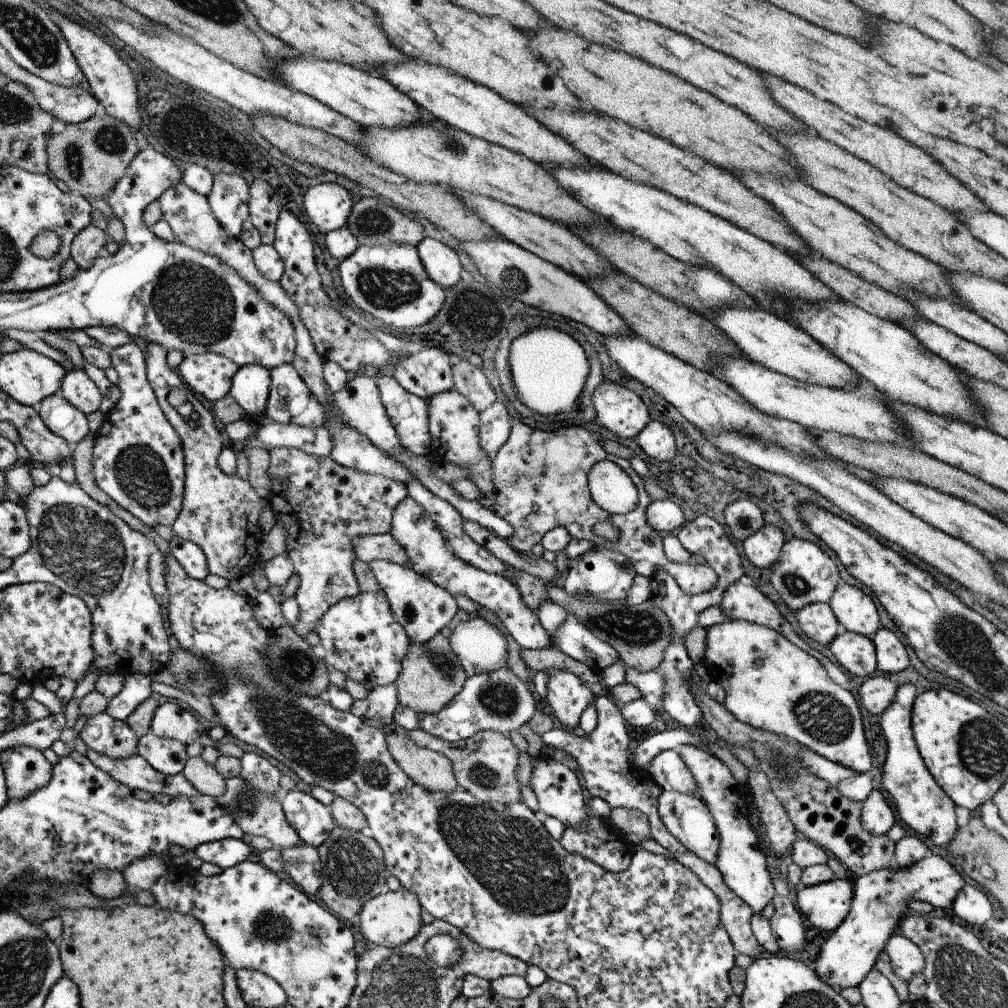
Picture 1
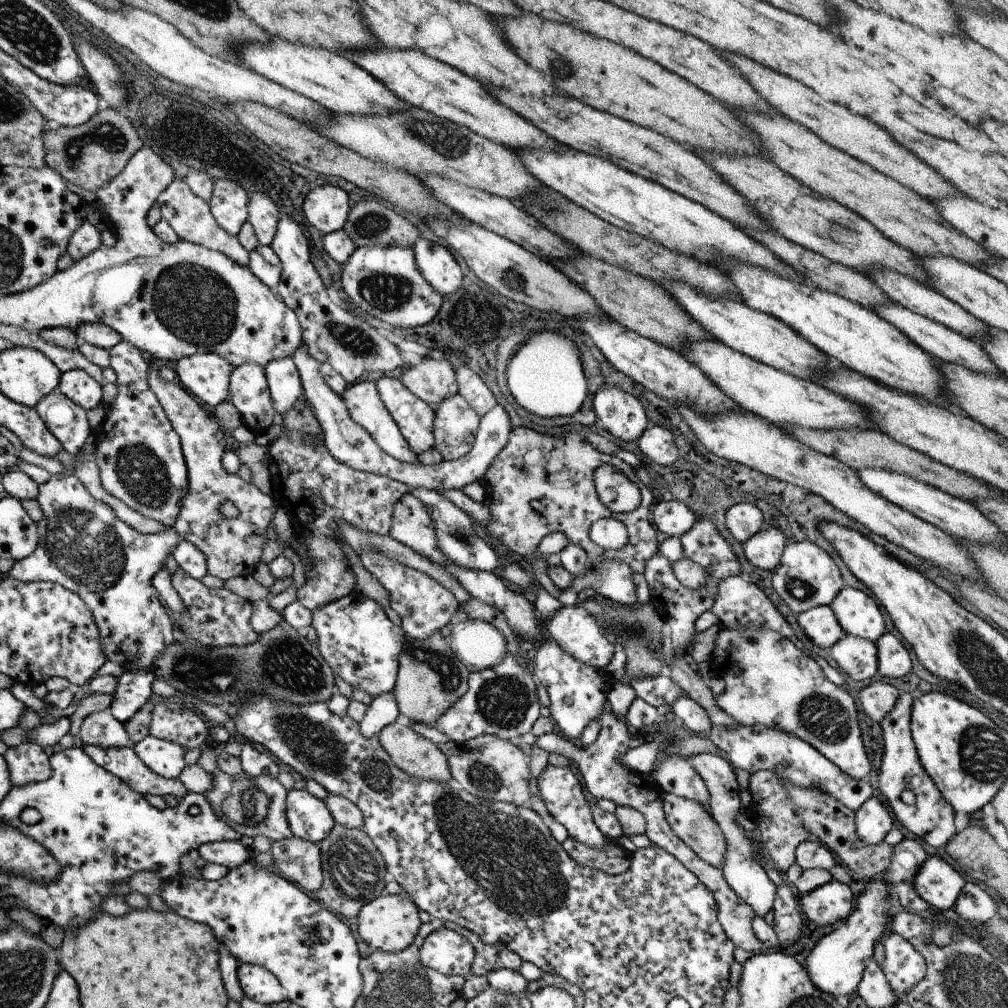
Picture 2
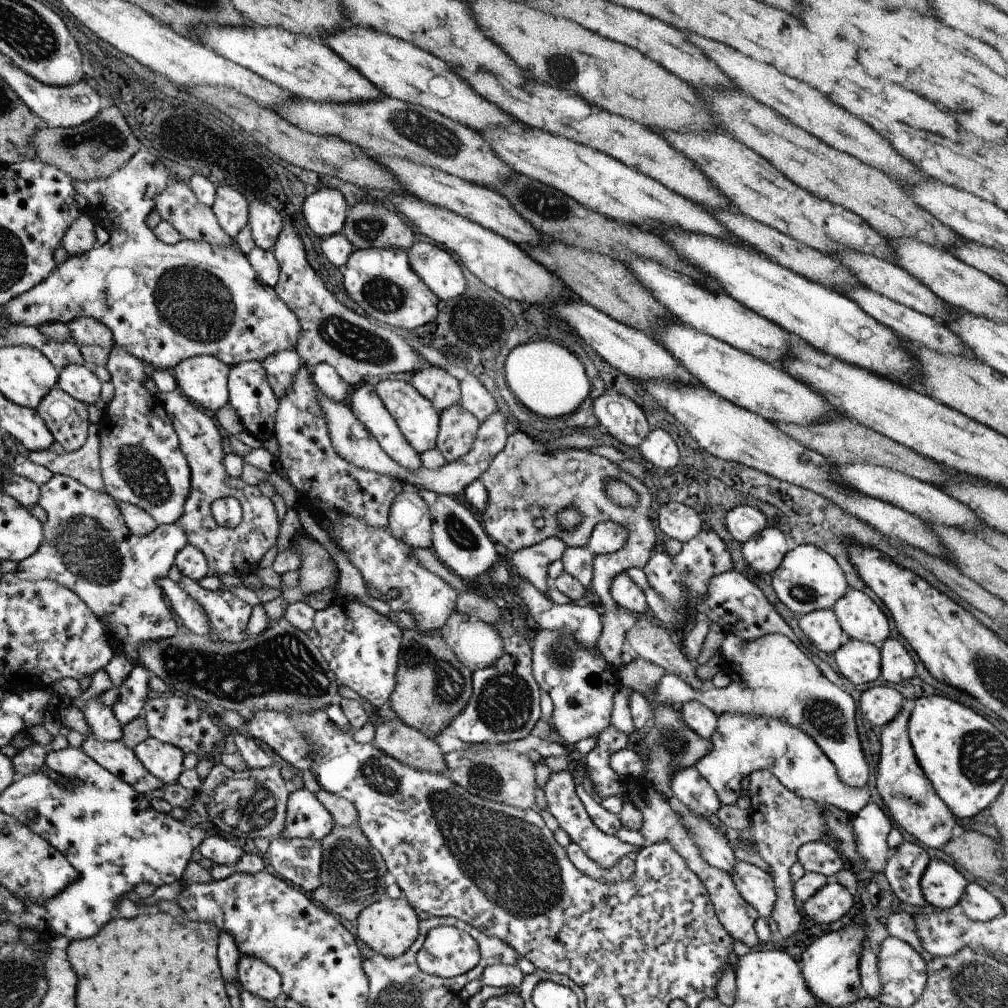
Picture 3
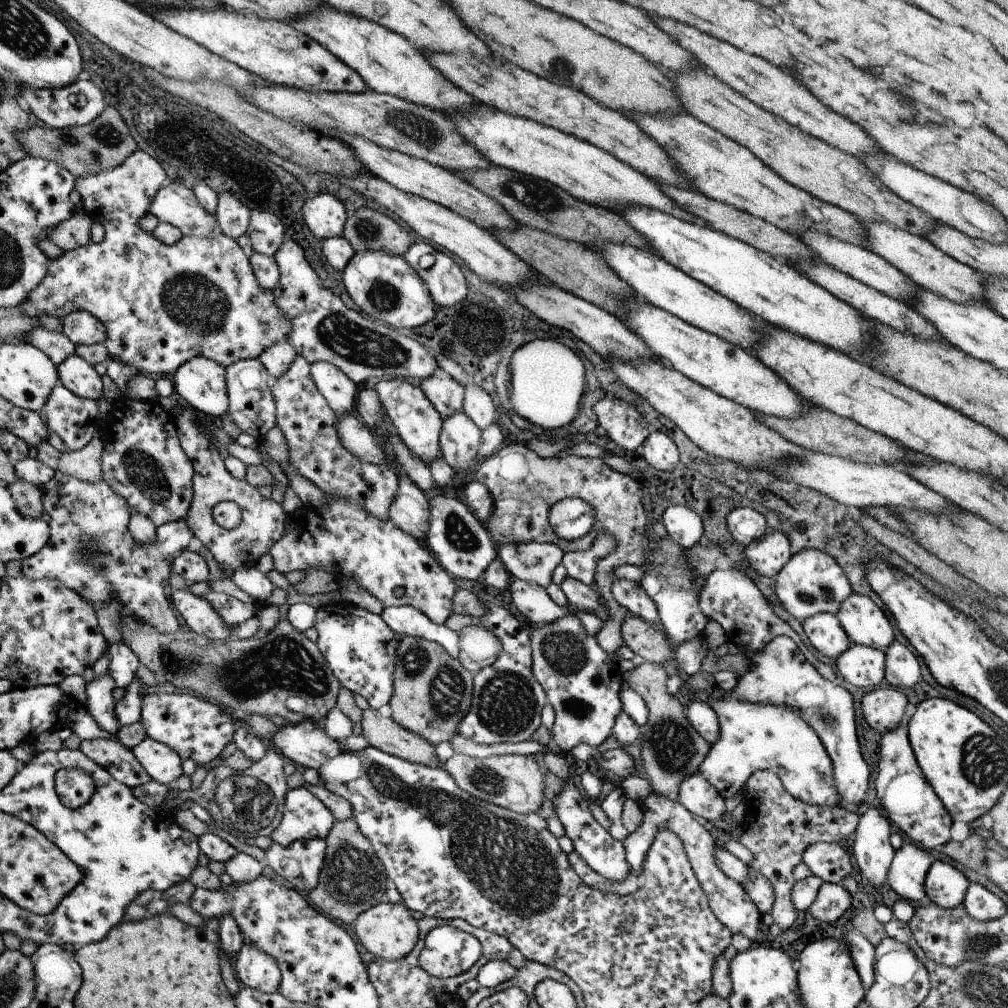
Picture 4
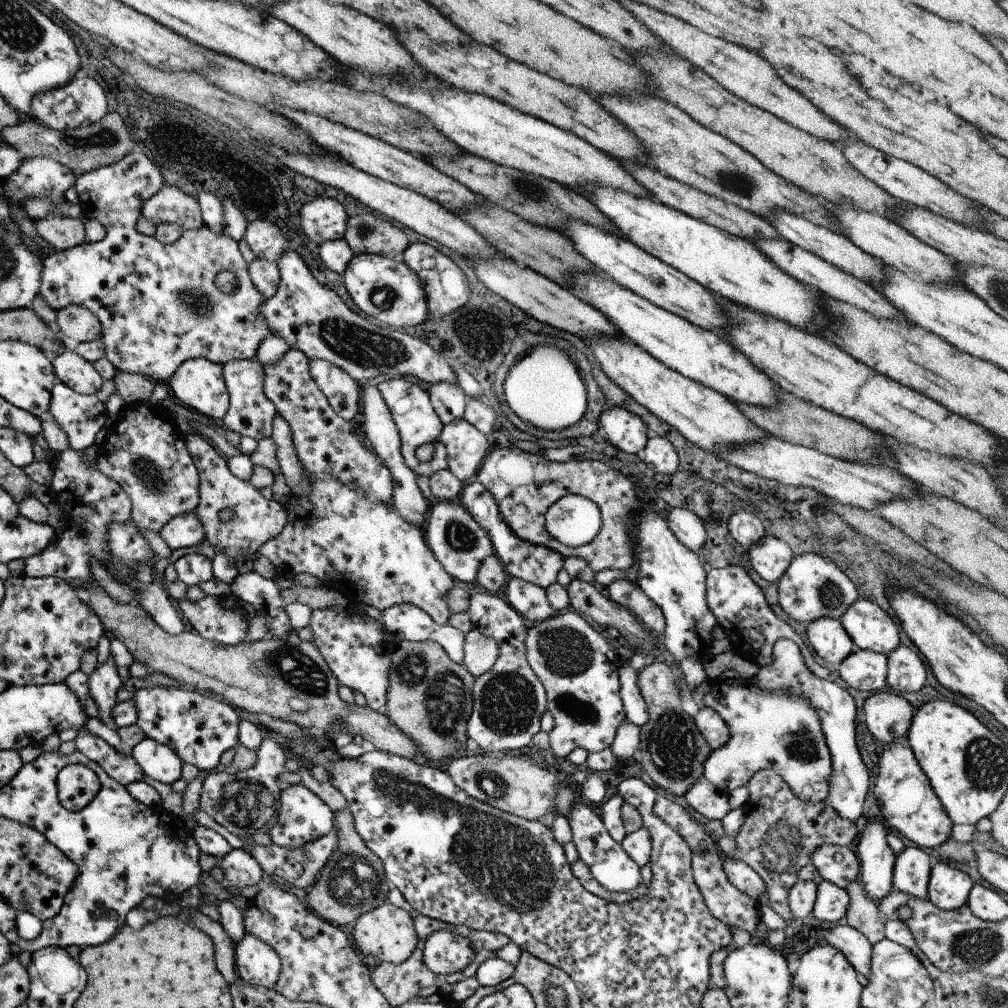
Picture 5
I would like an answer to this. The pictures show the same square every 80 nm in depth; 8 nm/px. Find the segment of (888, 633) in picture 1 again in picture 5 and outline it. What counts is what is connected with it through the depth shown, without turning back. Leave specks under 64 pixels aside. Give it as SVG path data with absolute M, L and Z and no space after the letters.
M900 644L887 654L887 683L896 692L916 692L926 684L926 668L920 656Z

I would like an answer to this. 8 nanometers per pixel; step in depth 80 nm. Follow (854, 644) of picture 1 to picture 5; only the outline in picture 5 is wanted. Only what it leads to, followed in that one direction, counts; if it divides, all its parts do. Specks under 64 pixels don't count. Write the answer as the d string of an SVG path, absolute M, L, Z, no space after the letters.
M858 649L839 664L839 674L852 688L882 690L887 684L887 655Z

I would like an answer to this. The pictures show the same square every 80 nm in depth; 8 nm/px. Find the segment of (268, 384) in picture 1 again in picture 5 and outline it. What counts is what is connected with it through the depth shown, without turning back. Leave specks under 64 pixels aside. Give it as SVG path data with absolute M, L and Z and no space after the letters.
M236 359L224 366L224 379L229 389L229 410L221 424L226 429L236 431L240 436L251 436L254 440L265 439L272 434L272 421L276 418L277 407L266 396L265 368L261 361L254 359Z

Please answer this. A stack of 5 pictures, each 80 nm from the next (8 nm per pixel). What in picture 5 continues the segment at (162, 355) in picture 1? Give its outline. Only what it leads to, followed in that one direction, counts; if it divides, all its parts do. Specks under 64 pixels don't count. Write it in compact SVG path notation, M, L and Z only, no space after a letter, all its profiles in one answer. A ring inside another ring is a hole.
M193 430L184 435L190 456L196 462L197 471L200 473L200 502L193 513L202 523L205 539L214 546L216 553L222 552L231 559L243 555L253 561L260 555L262 546L270 539L276 539L289 522L285 504L274 498L264 498L250 481L240 480L229 466L224 464L224 458L210 446L208 440L194 434ZM224 508L232 510L234 514L233 519L227 523L223 523L218 517L218 512Z

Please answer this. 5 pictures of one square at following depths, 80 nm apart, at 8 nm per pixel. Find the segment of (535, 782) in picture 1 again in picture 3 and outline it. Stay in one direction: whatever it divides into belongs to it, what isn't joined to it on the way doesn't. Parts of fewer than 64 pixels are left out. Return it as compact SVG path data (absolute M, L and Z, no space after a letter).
M569 770L563 772L554 772L550 774L546 786L544 786L544 793L546 794L546 802L548 803L548 811L554 816L558 825L568 834L571 842L576 846L582 848L582 852L594 860L596 864L600 864L602 868L612 868L614 864L618 864L618 860L622 860L624 856L631 856L638 852L636 846L622 842L616 835L610 836L605 834L594 825L594 822L588 816L584 805L578 794L576 794L576 786L574 777Z

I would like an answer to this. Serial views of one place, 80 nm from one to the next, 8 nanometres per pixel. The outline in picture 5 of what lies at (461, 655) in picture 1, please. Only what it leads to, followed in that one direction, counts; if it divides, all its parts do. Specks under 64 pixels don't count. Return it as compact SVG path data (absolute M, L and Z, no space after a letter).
M473 628L465 633L463 651L462 664L474 678L478 678L494 666L499 655L499 646L493 638Z

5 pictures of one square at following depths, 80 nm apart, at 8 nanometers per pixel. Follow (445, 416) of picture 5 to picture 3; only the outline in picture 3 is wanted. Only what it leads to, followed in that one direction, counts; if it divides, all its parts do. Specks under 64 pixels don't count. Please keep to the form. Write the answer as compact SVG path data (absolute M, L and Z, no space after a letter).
M428 366L412 374L410 384L434 406L438 413L461 403L460 382L438 366Z

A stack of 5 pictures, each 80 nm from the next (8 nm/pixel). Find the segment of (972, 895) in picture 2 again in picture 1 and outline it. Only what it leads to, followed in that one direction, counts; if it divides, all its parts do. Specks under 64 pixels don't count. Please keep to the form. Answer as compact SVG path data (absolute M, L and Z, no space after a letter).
M966 884L958 892L949 914L965 926L982 926L992 918L994 908L982 890Z

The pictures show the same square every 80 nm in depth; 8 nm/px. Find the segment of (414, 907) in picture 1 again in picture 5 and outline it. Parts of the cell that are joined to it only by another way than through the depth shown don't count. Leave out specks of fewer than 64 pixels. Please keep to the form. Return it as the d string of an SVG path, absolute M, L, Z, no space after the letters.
M384 902L373 911L361 914L354 924L352 936L354 944L357 944L358 950L364 955L372 954L380 962L386 961L392 964L402 964L408 960L420 942L416 924L410 914L390 902Z

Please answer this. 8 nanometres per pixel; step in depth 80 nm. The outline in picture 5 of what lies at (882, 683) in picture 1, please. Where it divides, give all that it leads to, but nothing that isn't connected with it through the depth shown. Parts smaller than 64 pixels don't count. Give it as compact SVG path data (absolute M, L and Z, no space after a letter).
M877 692L864 702L865 723L879 743L886 746L906 737L915 709L902 695Z

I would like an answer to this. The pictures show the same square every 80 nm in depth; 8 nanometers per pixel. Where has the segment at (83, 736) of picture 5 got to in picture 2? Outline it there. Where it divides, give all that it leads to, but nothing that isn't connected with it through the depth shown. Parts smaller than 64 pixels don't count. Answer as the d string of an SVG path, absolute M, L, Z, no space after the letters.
M82 745L81 748L97 762L101 768L113 773L130 788L142 795L174 796L177 800L185 798L189 792L180 782L166 779L154 773L144 761L136 756L133 748L99 748L93 745Z

